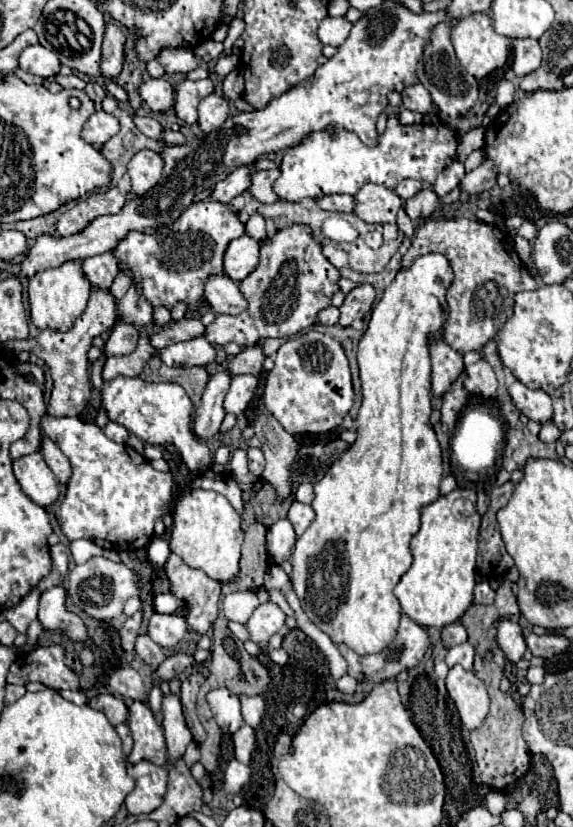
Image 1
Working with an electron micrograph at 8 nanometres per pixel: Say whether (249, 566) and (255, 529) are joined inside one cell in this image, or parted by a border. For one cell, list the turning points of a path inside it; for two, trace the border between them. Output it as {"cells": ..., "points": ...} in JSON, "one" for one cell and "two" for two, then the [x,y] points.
{"cells":"one","points":[[253,548]]}

